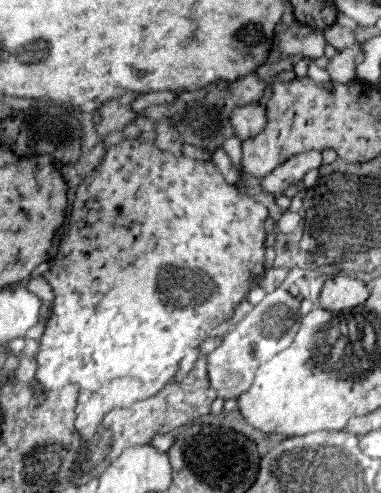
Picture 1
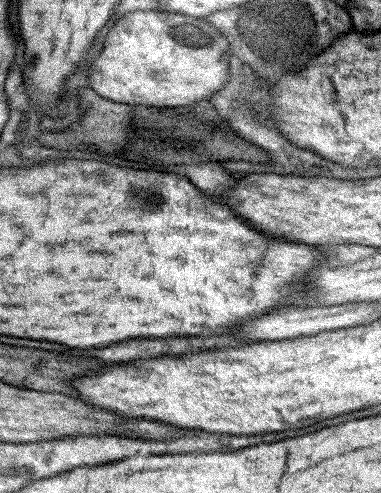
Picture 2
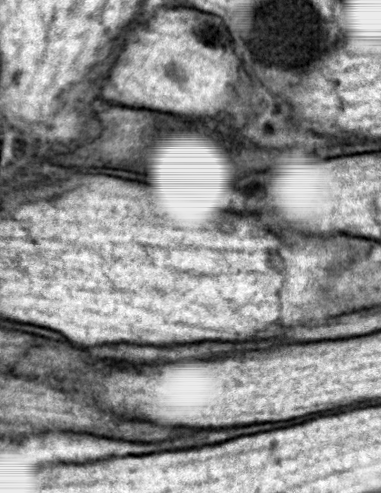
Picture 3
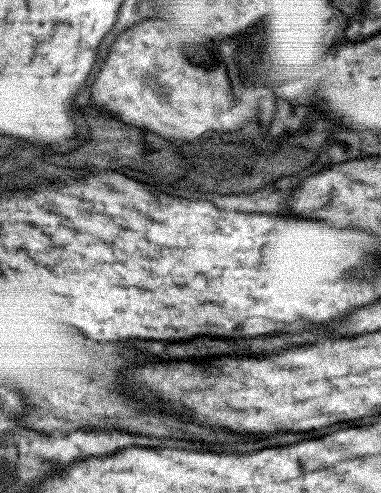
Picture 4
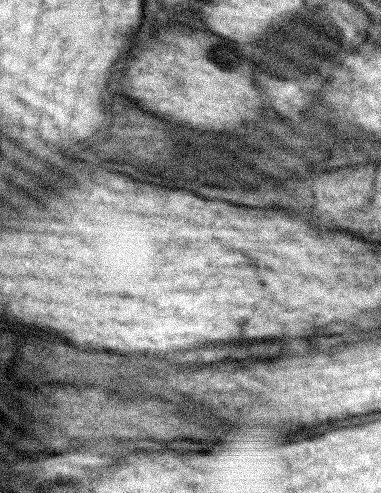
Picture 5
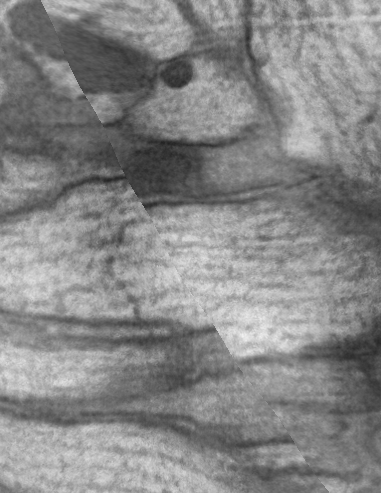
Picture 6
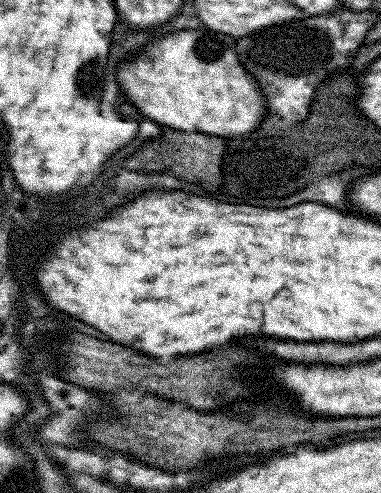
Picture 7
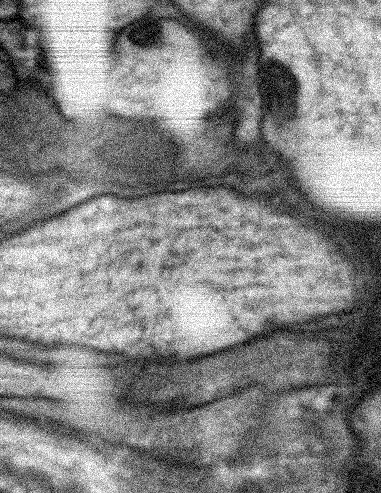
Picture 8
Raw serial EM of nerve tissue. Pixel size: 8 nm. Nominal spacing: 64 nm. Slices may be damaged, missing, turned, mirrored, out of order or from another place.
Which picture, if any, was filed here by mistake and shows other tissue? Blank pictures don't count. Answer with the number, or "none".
1

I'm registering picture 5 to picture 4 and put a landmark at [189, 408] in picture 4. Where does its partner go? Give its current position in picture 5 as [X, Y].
[190, 410]

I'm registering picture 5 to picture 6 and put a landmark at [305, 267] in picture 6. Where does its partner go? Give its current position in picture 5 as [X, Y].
[80, 254]

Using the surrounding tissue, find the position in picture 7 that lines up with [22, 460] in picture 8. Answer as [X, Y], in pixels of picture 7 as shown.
[368, 485]

